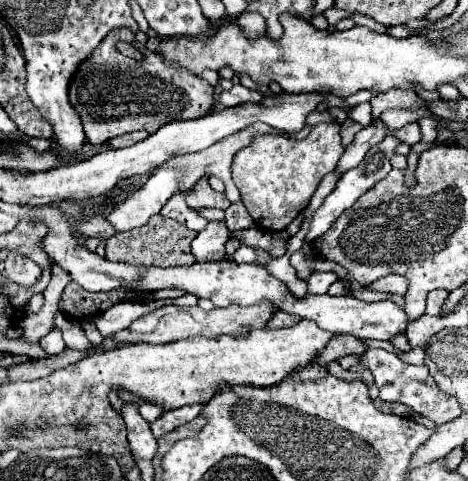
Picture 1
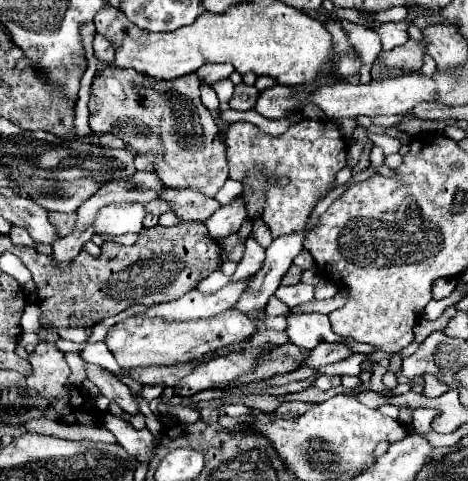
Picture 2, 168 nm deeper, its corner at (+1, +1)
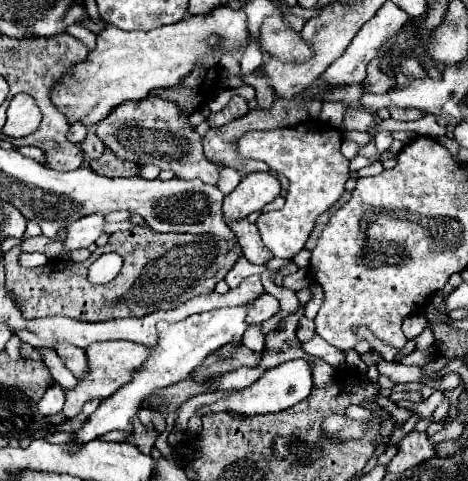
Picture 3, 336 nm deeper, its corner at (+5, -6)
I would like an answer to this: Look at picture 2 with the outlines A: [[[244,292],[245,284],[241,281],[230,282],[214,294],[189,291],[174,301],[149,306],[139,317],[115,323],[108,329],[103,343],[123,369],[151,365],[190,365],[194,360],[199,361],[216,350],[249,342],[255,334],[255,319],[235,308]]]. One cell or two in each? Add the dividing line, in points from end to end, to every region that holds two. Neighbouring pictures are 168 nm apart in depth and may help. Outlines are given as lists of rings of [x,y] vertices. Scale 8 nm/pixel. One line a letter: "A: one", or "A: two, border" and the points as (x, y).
A: two, border (234, 308), (229, 308), (209, 317), (190, 320), (165, 320), (158, 317), (141, 316)

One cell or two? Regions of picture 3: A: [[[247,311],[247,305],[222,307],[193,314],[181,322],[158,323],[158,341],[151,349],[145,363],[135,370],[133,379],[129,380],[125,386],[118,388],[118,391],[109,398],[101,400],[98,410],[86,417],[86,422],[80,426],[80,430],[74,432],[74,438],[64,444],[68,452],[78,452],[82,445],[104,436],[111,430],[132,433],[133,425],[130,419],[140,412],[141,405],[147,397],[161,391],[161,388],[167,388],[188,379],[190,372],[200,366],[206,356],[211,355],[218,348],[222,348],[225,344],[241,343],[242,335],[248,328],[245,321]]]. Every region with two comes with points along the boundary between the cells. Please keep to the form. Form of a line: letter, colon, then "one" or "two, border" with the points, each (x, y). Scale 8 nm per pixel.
A: one

